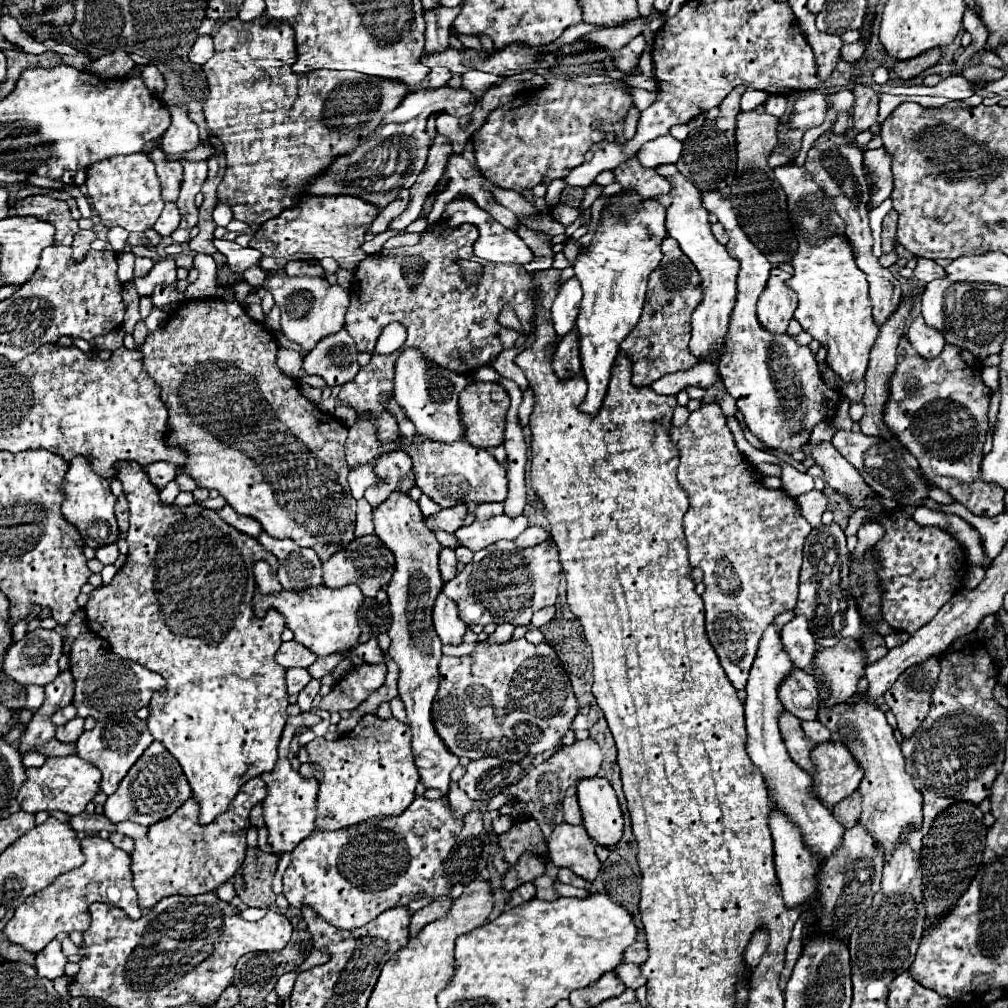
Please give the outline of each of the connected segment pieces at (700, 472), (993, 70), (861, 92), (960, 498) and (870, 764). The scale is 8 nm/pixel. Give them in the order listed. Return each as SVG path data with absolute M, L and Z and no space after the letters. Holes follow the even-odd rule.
M702 404L698 410L690 412L690 418L686 420L686 424L682 426L674 426L670 424L668 426L668 432L670 432L670 440L672 444L676 446L676 450L680 452L680 468L678 468L678 482L682 486L682 490L686 490L688 498L690 498L690 508L688 512L684 514L684 532L686 532L686 538L688 538L688 556L690 556L690 566L694 568L700 568L704 572L704 594L702 594L702 600L704 600L704 610L706 610L706 634L708 634L708 640L712 644L712 648L716 650L720 662L722 662L722 668L724 672L728 674L732 686L736 690L744 688L746 686L746 680L748 680L748 670L754 662L754 656L756 656L756 650L758 650L758 644L760 644L760 638L764 634L764 630L768 628L768 624L774 620L774 616L782 614L782 612L788 612L788 610L794 610L796 606L796 598L798 598L798 574L800 574L800 566L802 566L802 548L804 548L804 540L806 536L810 534L812 526L808 524L808 520L800 514L800 508L796 504L796 500L784 492L782 488L778 490L772 490L772 488L766 488L762 484L762 476L760 472L754 468L754 466L748 466L748 460L746 456L738 450L736 442L734 442L734 436L726 424L726 416L722 412L722 408L718 404Z
M974 64L974 66L964 68L962 74L964 74L966 80L970 80L970 82L976 82L979 80L994 81L1004 77L1005 71L989 65Z
M858 84L854 88L854 108L852 108L852 128L856 132L872 132L872 136L876 136L880 132L878 126L878 94L866 86L866 84Z
M902 336L898 344L898 366L890 380L892 396L884 410L884 422L900 444L918 460L922 474L934 486L946 490L972 514L992 518L1004 512L1004 490L978 478L992 394L982 382L980 372L982 362L968 350L946 344L938 358L926 360L914 350L908 338ZM902 380L918 380L918 390L908 392Z
M858 698L848 702L856 702L854 708L848 708L848 704L838 704L828 710L820 710L818 720L830 730L830 740L842 742L864 772L858 786L862 796L862 814L858 824L862 824L874 838L876 850L882 852L884 862L888 862L896 844L900 842L902 832L908 828L918 830L922 826L922 792L914 786L912 776L906 772L900 744L896 742L884 712L878 706L866 704Z

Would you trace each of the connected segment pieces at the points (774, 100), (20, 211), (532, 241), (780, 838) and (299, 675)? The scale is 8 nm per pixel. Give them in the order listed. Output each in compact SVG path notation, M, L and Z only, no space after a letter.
M768 96L764 108L768 114L781 118L787 109L787 99L782 96Z
M42 194L18 200L10 208L10 216L36 216L40 220L50 222L56 228L54 246L70 246L74 234L80 230L78 222L72 220L70 208L64 200L56 200Z
M522 224L518 226L516 232L524 238L524 242L530 246L530 250L532 250L536 256L550 256L550 254L552 254L550 236L538 234L538 232L534 232L534 230L528 230L528 228L522 226Z
M774 808L770 814L770 830L774 838L776 874L780 880L780 888L782 888L786 906L792 908L796 904L810 902L810 898L814 898L814 874L818 872L820 862L814 862L814 856L810 854L810 850L802 846L802 838L798 838L798 830L794 830L794 826L790 826L790 822L786 822L786 818L782 818L782 814L778 814L778 810Z
M290 668L290 670L286 670L288 694L298 694L310 680L312 680L312 676L310 676L310 672L306 668Z

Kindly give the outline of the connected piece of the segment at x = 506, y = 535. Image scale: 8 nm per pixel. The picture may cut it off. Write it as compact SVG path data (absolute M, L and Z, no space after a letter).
M492 516L488 520L476 520L470 526L462 526L456 530L456 538L460 538L460 544L478 552L490 544L496 544L500 540L514 540L518 534L522 534L528 526L528 516Z

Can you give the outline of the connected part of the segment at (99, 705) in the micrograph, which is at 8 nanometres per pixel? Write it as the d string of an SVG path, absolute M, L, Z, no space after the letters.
M80 632L70 650L70 672L76 682L72 706L78 716L92 716L94 720L136 714L142 706L148 706L152 694L164 688L164 678L132 660L118 658L116 654L102 648L102 640L92 632Z

